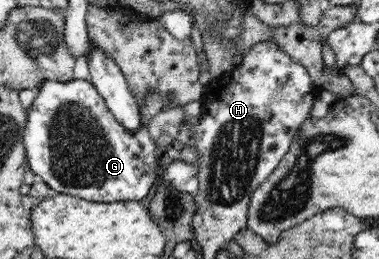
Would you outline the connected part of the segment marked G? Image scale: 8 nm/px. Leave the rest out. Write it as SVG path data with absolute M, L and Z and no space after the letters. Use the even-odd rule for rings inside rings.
M73 79L65 82L45 80L45 82L38 87L38 94L34 98L32 106L27 110L28 118L22 142L26 152L26 160L28 161L29 170L33 171L37 176L40 176L43 179L43 182L48 184L49 188L53 188L53 190L56 190L58 193L78 196L89 202L112 203L117 201L143 200L143 198L149 194L149 190L151 190L153 183L157 180L156 170L158 166L158 155L156 154L157 145L153 143L154 141L150 136L148 125L153 116L164 110L164 98L157 92L153 92L153 94L149 94L149 96L145 97L145 104L140 104L139 110L141 110L141 116L143 118L141 130L139 130L139 132L130 132L115 119L115 116L113 116L109 111L109 108L106 106L104 98L99 95L99 92L93 83L82 79Z

